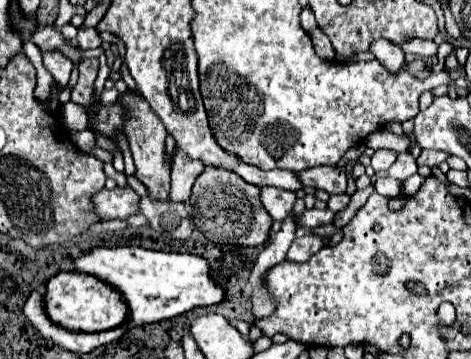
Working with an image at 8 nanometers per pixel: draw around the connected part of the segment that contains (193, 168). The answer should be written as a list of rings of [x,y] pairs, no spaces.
[[[176,149],[174,161],[172,161],[172,189],[170,189],[170,201],[188,201],[192,185],[196,177],[204,171],[204,163],[190,159],[184,155],[184,151]]]

